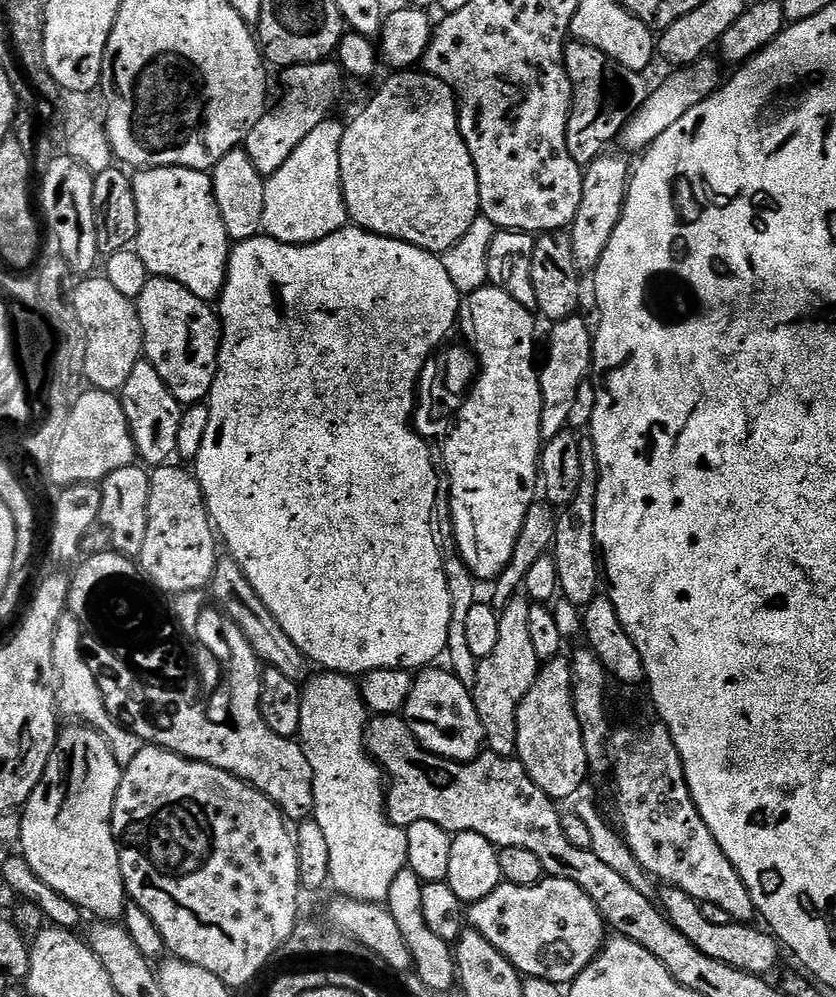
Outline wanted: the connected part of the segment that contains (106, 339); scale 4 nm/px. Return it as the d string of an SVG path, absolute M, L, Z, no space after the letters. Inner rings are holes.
M93 274L77 284L80 285L73 292L71 289L67 297L66 308L70 313L70 324L72 320L84 347L84 376L91 387L119 393L126 378L130 378L130 370L134 370L136 361L142 356L133 301L118 294L103 274Z

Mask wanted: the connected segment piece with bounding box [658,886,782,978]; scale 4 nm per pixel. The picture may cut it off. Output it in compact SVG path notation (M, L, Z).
M661 887L658 892L658 904L668 921L671 922L702 954L710 954L710 958L718 958L718 962L726 962L726 966L734 966L743 972L749 972L755 976L771 977L776 963L780 960L781 945L771 931L759 932L756 926L737 924L735 922L726 926L714 926L714 922L703 916L700 904L690 894L686 894L677 888Z

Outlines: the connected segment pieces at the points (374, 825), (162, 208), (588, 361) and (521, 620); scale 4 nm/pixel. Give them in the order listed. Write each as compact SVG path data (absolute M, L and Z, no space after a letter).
M320 670L309 675L303 685L302 722L298 743L314 770L314 819L322 828L330 850L329 881L346 900L384 904L390 894L394 878L408 867L405 829L390 822L386 807L386 777L379 764L364 746L364 732L368 729L370 713L364 704L359 683L343 672Z
M142 168L132 176L132 189L134 190L134 206L138 206L138 234L134 251L140 255L142 262L146 262L149 277L162 280L173 280L182 285L190 294L197 296L205 302L219 301L220 292L228 277L228 258L230 255L230 241L226 234L226 226L222 223L222 214L218 214L216 191L212 189L212 178L208 172L199 172L193 168Z
M573 314L566 320L557 320L551 325L552 341L548 344L548 357L539 369L540 389L542 390L542 430L545 441L552 440L559 432L568 428L570 410L574 398L578 398L578 386L589 379L592 370L592 337L593 329L579 315Z
M519 595L499 609L498 642L491 654L477 663L476 681L470 690L478 718L482 718L487 751L510 757L515 757L518 746L518 706L542 667L530 638L530 601L527 595Z

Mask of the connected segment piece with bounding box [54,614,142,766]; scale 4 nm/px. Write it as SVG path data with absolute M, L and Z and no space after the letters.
M66 614L58 622L58 630L54 634L54 670L58 681L58 708L68 718L79 718L83 723L93 727L101 738L110 746L114 758L121 766L134 762L142 747L141 737L119 723L117 717L106 710L106 702L102 690L98 690L96 675L85 659L82 647L82 629L78 618Z

